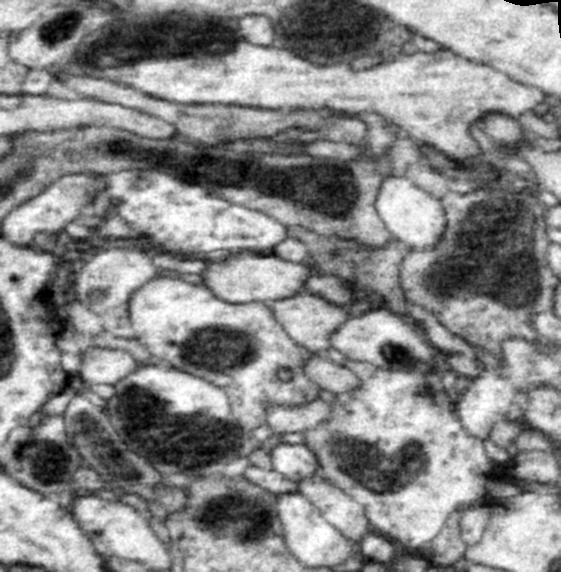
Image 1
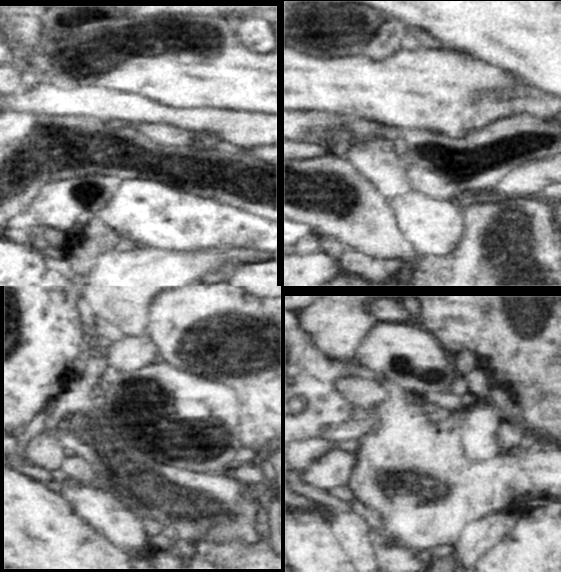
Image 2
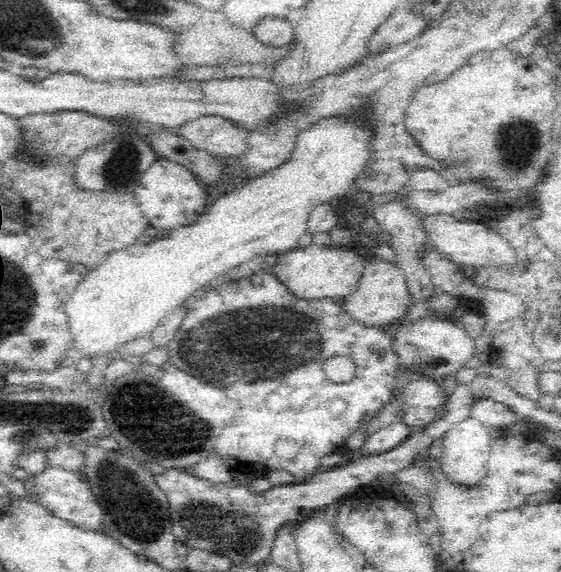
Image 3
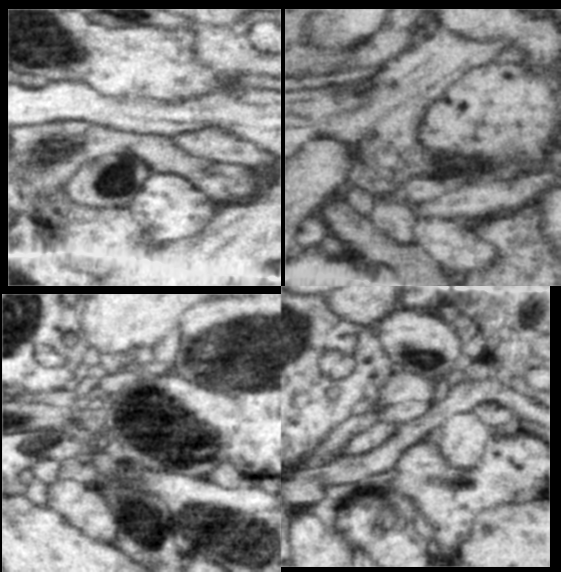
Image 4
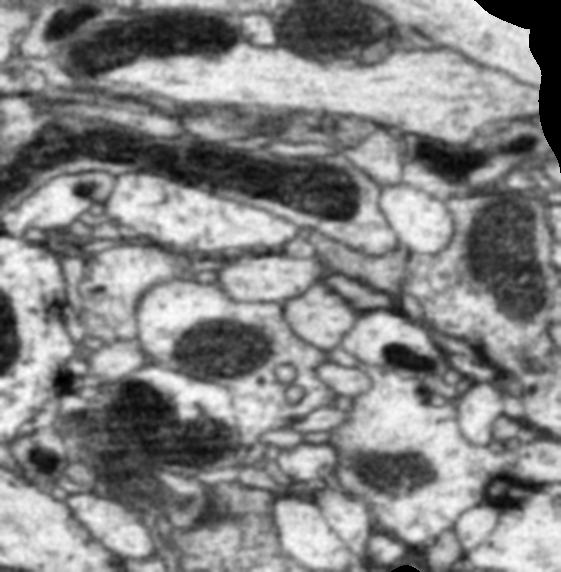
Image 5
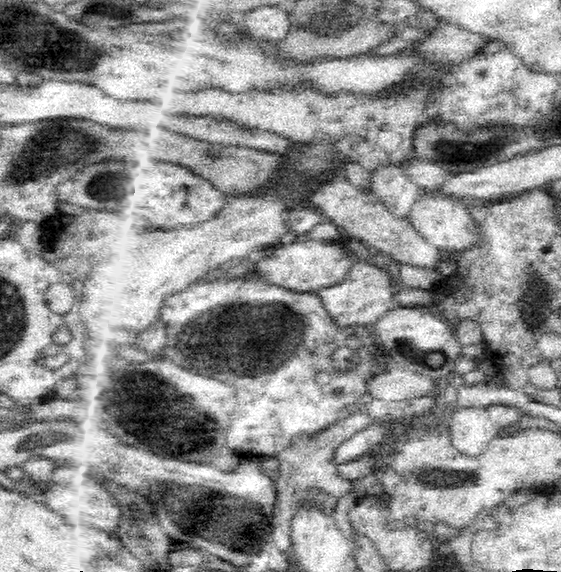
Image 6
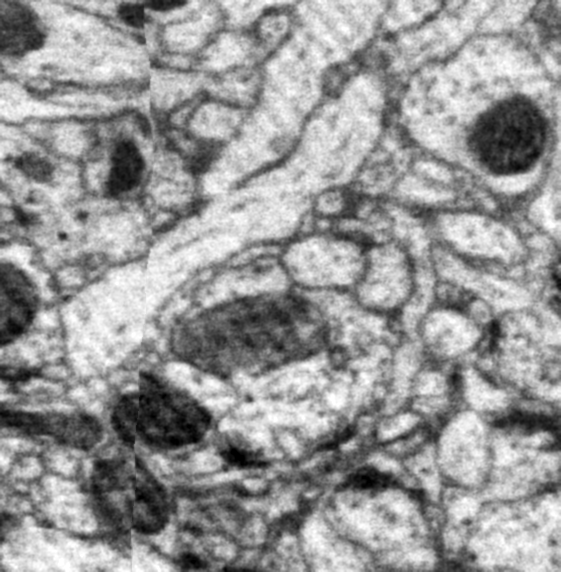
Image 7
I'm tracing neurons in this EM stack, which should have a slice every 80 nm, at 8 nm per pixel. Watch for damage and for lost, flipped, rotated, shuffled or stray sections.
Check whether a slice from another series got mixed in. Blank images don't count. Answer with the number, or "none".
none

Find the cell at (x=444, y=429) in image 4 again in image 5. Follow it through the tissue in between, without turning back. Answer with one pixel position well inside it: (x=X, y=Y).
(x=477, y=410)

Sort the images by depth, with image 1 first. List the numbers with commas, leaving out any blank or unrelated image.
1, 5, 2, 6, 4, 3, 7

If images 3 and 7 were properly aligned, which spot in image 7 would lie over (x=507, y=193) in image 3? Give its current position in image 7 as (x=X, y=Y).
(x=507, y=182)

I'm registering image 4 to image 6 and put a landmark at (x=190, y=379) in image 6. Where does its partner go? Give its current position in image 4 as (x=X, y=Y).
(x=197, y=394)

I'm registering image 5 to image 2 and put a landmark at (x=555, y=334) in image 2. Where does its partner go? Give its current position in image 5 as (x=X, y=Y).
(x=551, y=324)

